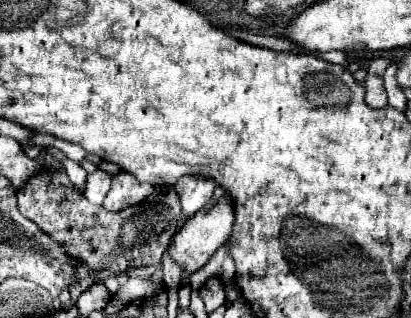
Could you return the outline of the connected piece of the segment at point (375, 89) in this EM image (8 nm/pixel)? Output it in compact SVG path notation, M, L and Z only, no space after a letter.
M368 74L364 81L365 87L365 102L372 108L383 108L388 104L387 94L384 88L383 79Z

